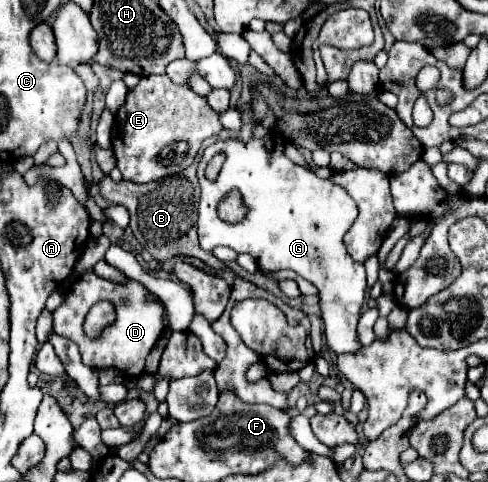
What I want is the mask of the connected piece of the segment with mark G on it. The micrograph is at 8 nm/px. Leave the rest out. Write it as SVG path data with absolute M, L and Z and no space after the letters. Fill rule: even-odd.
M271 132L264 138L253 138L247 143L239 140L217 140L205 148L197 168L201 184L199 200L199 242L203 250L215 246L229 246L237 252L247 252L257 260L261 272L293 270L319 288L321 318L325 322L327 346L337 352L357 352L357 320L365 298L365 268L351 260L345 250L343 236L351 228L357 216L357 206L341 186L331 180L321 180L311 170L293 164L285 152L285 138L279 132ZM223 152L225 162L217 180L205 178L209 160ZM231 190L243 194L243 202L249 214L239 224L223 222L217 214L217 196L225 198Z

